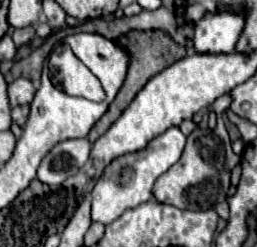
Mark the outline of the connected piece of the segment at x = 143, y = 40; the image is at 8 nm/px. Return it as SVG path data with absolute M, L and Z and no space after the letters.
M142 31L138 37L136 37L136 43L134 43L134 47L136 47L136 51L132 53L132 63L130 63L130 69L128 69L128 75L126 75L126 81L124 81L124 85L122 85L122 89L118 91L118 95L116 95L116 99L110 103L110 107L108 107L108 111L96 121L96 125L92 127L92 131L90 131L90 135L88 135L88 141L90 143L94 143L100 135L104 135L106 131L108 131L108 127L122 115L122 111L128 107L128 103L136 97L136 93L150 81L150 77L154 77L154 75L158 75L160 71L164 71L166 67L170 67L172 63L176 63L176 61L180 61L180 59L184 59L186 57L186 47L182 47L182 45L178 45L178 43L174 43L168 35L164 35L162 31Z

